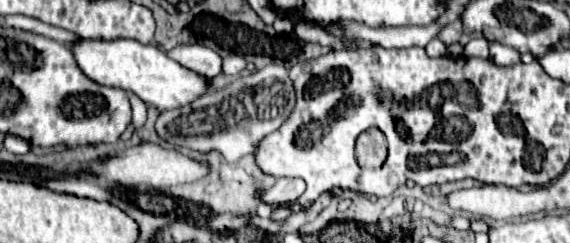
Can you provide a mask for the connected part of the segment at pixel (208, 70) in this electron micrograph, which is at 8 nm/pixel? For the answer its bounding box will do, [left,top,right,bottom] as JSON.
[168,44,222,78]

